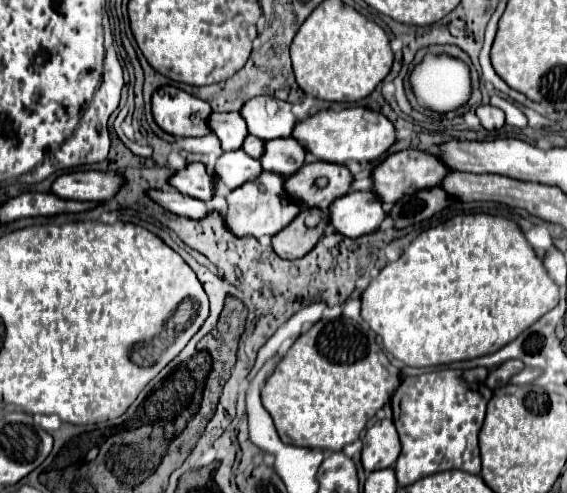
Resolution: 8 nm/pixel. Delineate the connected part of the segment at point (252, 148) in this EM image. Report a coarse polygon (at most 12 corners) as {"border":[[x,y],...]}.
{"border":[[247,137],[243,151],[255,159],[265,153],[265,141]]}

